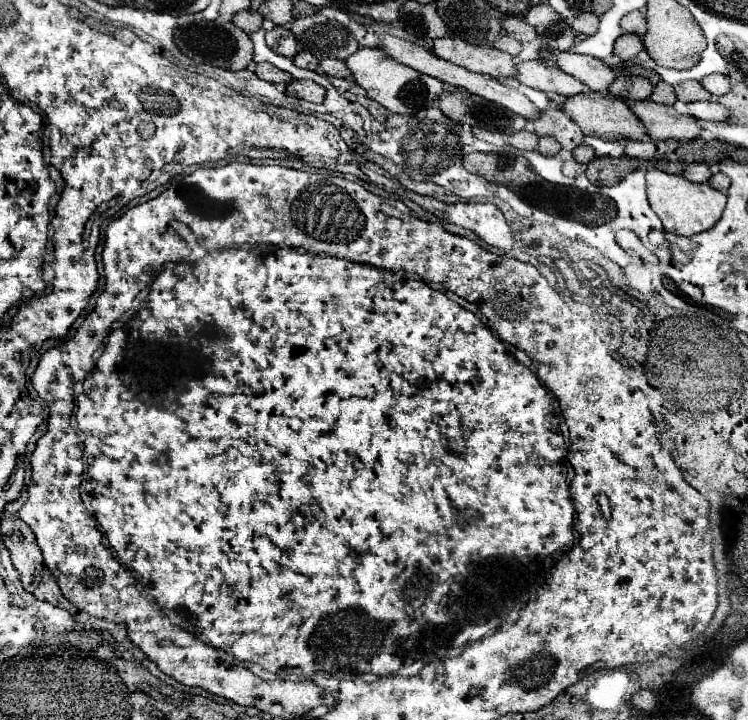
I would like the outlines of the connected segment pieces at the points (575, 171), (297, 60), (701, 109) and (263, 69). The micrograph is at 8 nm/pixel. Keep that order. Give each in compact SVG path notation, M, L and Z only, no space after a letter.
M574 158L564 162L564 176L568 176L568 178L576 178L576 176L580 176L580 174L584 174L584 170L586 170L586 164L576 162Z
M302 50L302 52L298 52L296 56L294 56L294 60L292 60L296 66L300 66L300 68L308 68L308 70L318 70L318 60L316 60L316 56L312 54L312 52L308 52L308 50Z
M690 102L688 114L700 120L718 120L718 122L728 118L728 110L724 110L724 106L720 106L718 102Z
M268 62L258 64L258 66L254 68L254 74L256 74L258 78L266 80L266 82L272 82L272 84L288 84L288 82L292 80L292 76L290 76L288 72L278 70L276 66L272 66L272 64L268 64Z

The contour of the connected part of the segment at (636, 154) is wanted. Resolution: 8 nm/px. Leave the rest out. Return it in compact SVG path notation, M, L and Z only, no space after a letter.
M630 140L630 142L626 142L626 154L630 158L652 160L652 158L656 158L656 146L650 140Z

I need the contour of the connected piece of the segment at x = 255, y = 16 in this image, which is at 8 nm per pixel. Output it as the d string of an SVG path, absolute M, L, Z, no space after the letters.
M242 10L242 12L234 14L234 18L232 18L232 22L234 22L240 30L244 30L246 34L260 30L260 28L262 28L262 20L264 20L264 18L262 18L256 10Z

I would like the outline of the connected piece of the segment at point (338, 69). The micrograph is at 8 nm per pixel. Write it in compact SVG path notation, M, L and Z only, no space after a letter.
M324 58L320 60L320 68L326 76L334 76L334 78L350 78L350 70L342 60L334 60L334 58Z

